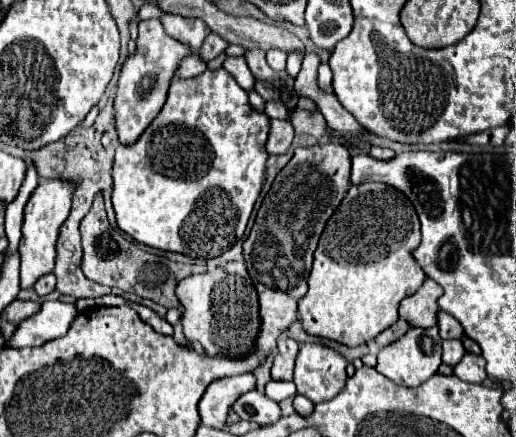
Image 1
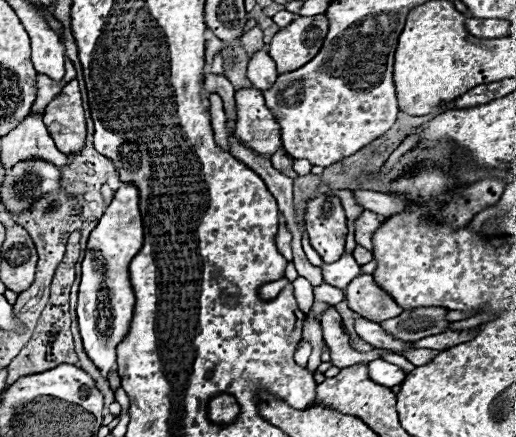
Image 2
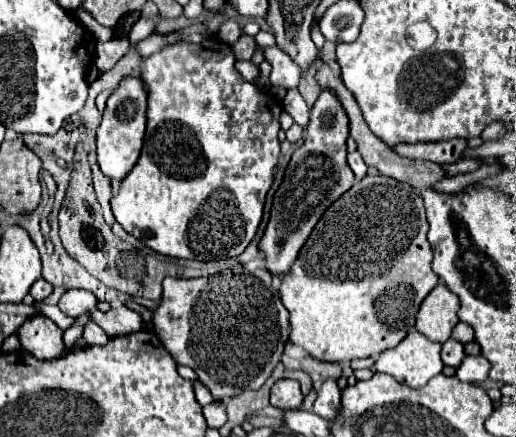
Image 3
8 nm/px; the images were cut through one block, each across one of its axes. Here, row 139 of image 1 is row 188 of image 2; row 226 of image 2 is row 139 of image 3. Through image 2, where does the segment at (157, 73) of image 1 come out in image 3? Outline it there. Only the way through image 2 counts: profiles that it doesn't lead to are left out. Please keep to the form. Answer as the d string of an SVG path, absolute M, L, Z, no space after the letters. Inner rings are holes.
M128 76L108 98L100 126L96 130L96 160L102 174L110 182L122 182L138 162L144 130L146 130L146 90L140 78Z

